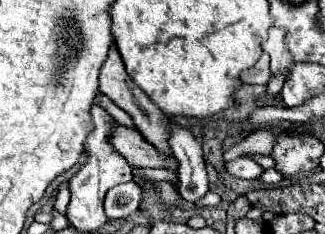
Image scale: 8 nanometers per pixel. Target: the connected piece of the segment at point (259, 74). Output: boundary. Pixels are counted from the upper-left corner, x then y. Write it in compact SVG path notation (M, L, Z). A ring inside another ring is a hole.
M267 53L261 55L261 59L249 69L249 73L243 73L243 81L245 83L257 83L257 85L267 85L267 81L271 79L269 73L269 61L267 61Z

